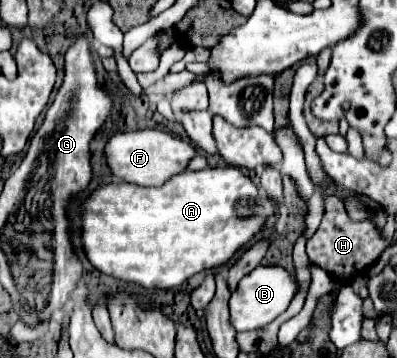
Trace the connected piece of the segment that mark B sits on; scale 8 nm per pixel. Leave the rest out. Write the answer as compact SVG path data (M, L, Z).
M257 266L253 272L241 278L237 288L229 298L229 322L237 332L243 330L259 330L273 322L281 312L287 310L291 298L295 296L297 286L291 282L291 276L285 268L279 266Z

